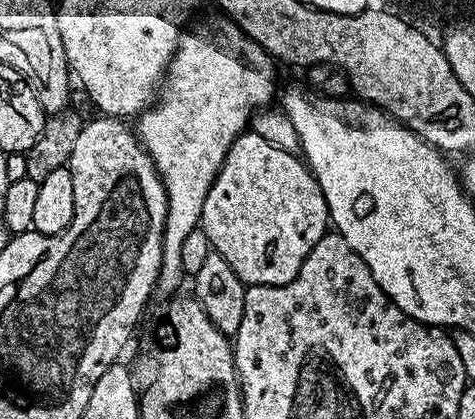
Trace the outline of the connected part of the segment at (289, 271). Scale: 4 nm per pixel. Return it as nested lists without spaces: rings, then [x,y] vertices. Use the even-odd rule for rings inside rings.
[[[248,130],[242,132],[235,139],[233,144],[229,146],[229,152],[225,154],[223,169],[217,174],[217,178],[205,198],[201,227],[203,233],[209,238],[213,251],[221,254],[221,258],[225,258],[225,262],[229,262],[229,266],[233,266],[233,274],[237,274],[237,278],[241,278],[244,285],[288,284],[290,280],[297,278],[297,274],[301,270],[309,250],[313,250],[313,246],[317,246],[319,239],[329,231],[329,217],[327,215],[325,194],[321,190],[321,186],[315,181],[315,175],[312,174],[306,163],[296,153],[277,150],[277,146],[272,146],[270,142],[265,142],[265,138],[261,138],[261,134]]]

